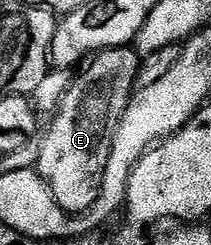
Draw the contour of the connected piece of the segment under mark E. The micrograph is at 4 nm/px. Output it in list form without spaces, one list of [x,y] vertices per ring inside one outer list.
[[[131,47],[96,52],[82,64],[74,76],[65,99],[54,114],[55,122],[52,123],[51,130],[45,133],[44,149],[41,151],[37,171],[40,178],[53,191],[57,203],[61,204],[63,210],[73,215],[87,210],[100,194],[103,173],[108,165],[109,152],[112,151],[116,129],[137,87],[140,62],[140,54]]]

